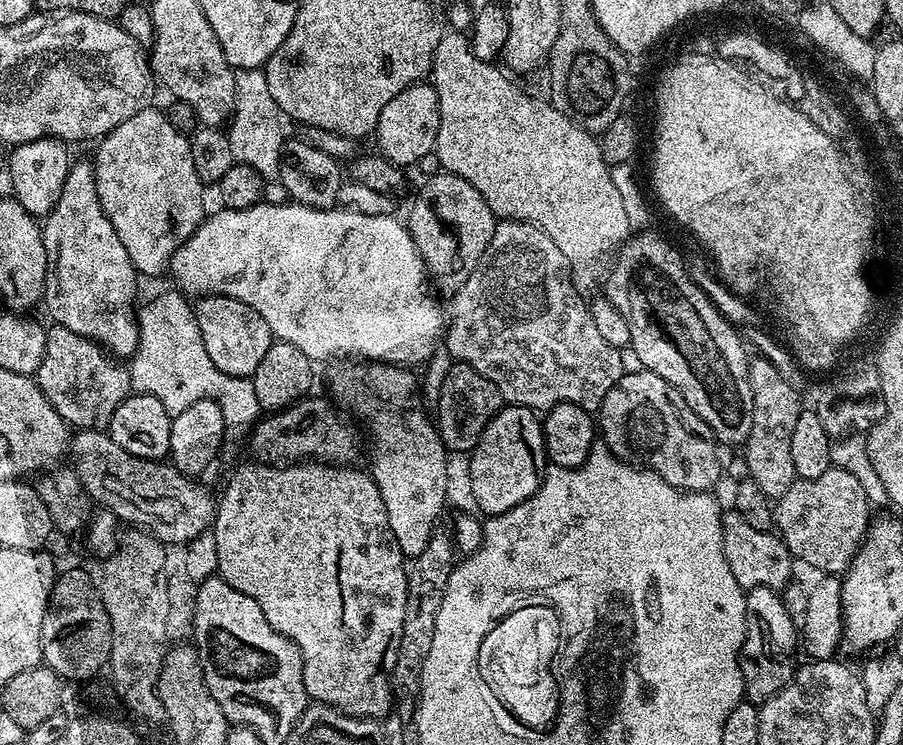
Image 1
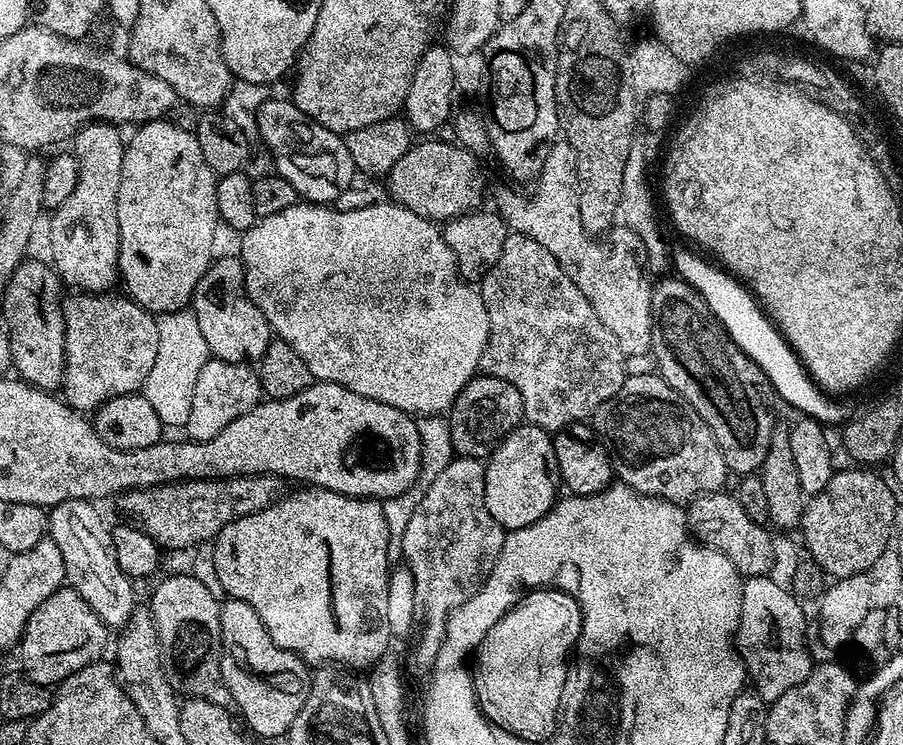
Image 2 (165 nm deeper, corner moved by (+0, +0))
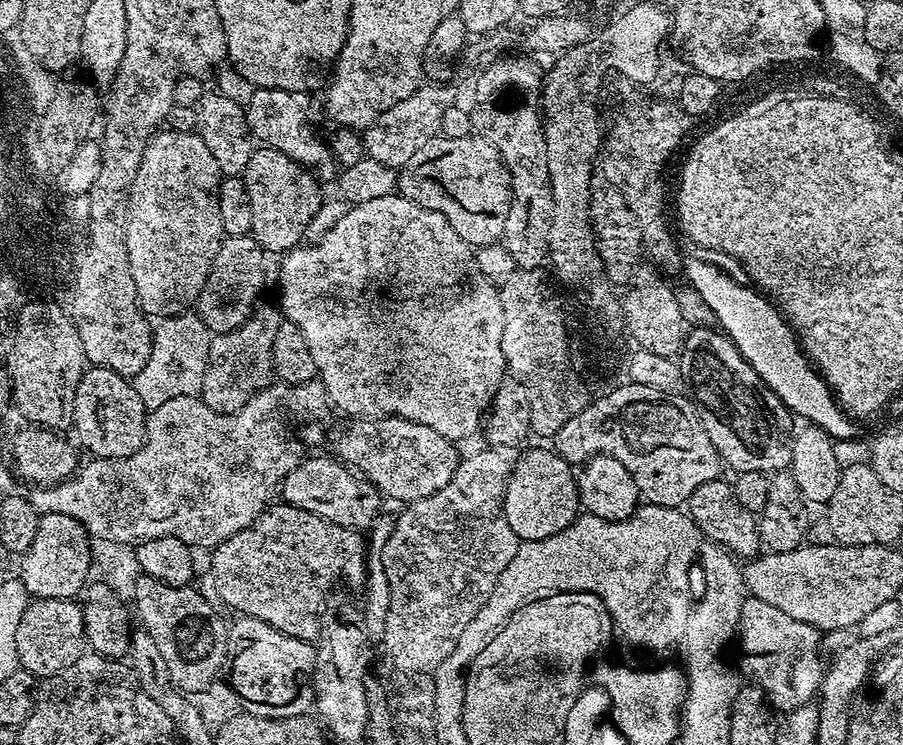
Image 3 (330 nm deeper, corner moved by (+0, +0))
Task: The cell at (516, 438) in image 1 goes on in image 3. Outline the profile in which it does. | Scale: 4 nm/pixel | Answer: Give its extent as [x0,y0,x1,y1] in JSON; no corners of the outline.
[504,447,581,542]

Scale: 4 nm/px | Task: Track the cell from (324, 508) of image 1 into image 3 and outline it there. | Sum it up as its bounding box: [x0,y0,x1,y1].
[210,502,368,641]

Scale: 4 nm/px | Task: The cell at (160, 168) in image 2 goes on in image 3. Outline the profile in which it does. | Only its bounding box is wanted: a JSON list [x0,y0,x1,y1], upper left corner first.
[126,130,225,318]

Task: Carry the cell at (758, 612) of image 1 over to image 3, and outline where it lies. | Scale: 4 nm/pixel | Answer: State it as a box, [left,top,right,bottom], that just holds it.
[738,595,826,713]

